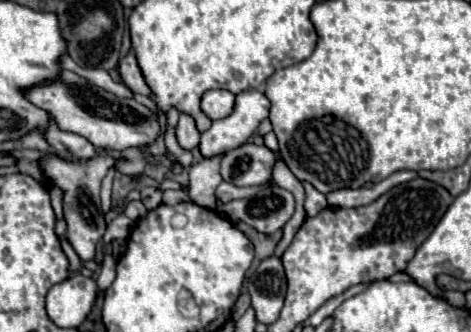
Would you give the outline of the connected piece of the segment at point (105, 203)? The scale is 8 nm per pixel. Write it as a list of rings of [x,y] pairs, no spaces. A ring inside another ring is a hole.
[[[112,167],[108,171],[108,174],[103,179],[102,184],[101,184],[100,199],[101,199],[102,212],[104,214],[106,214],[111,207],[112,183],[113,183],[115,172],[116,172],[116,168]]]

